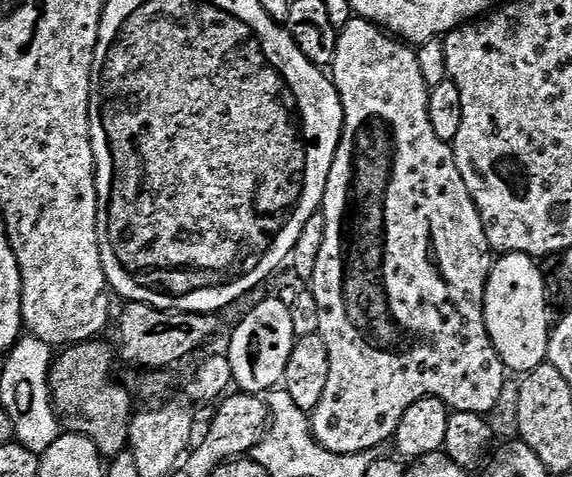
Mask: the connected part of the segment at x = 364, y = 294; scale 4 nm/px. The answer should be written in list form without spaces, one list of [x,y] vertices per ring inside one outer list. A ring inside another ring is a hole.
[[[352,16],[339,31],[330,77],[344,109],[344,131],[340,133],[340,146],[326,180],[322,207],[325,239],[310,281],[312,298],[316,301],[316,322],[320,325],[317,326],[318,332],[326,340],[326,352],[330,352],[330,376],[326,380],[326,389],[322,392],[318,408],[310,411],[310,433],[321,451],[329,450],[332,456],[355,456],[375,451],[375,446],[382,445],[387,438],[389,441],[395,435],[402,416],[406,416],[406,408],[423,398],[441,398],[452,412],[491,415],[491,410],[499,404],[504,394],[506,367],[490,340],[484,319],[484,286],[492,271],[494,251],[486,240],[484,225],[466,188],[466,180],[462,180],[462,172],[458,172],[455,149],[435,135],[428,111],[430,88],[426,80],[422,80],[422,68],[418,68],[416,50],[385,32],[376,23]]]

